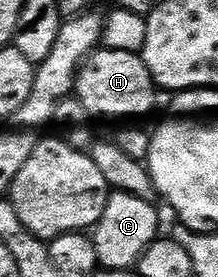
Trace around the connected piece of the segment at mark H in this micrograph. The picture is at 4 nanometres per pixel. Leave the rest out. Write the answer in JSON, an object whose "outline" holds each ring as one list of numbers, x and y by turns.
{"outline":[[99,47,82,63,76,74,74,93,78,102,91,118,98,117,146,117,155,112,154,77,142,62,141,56,128,51,112,51]]}

